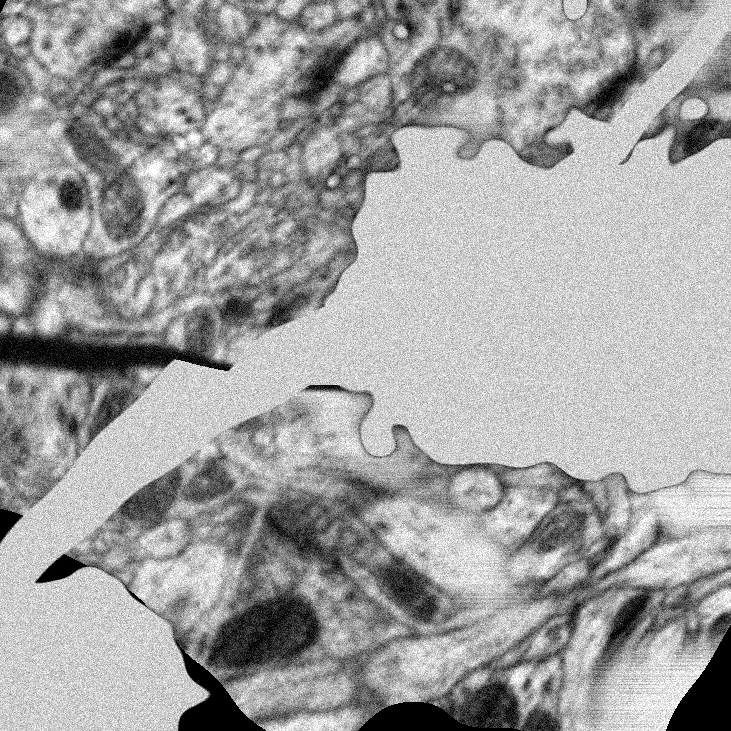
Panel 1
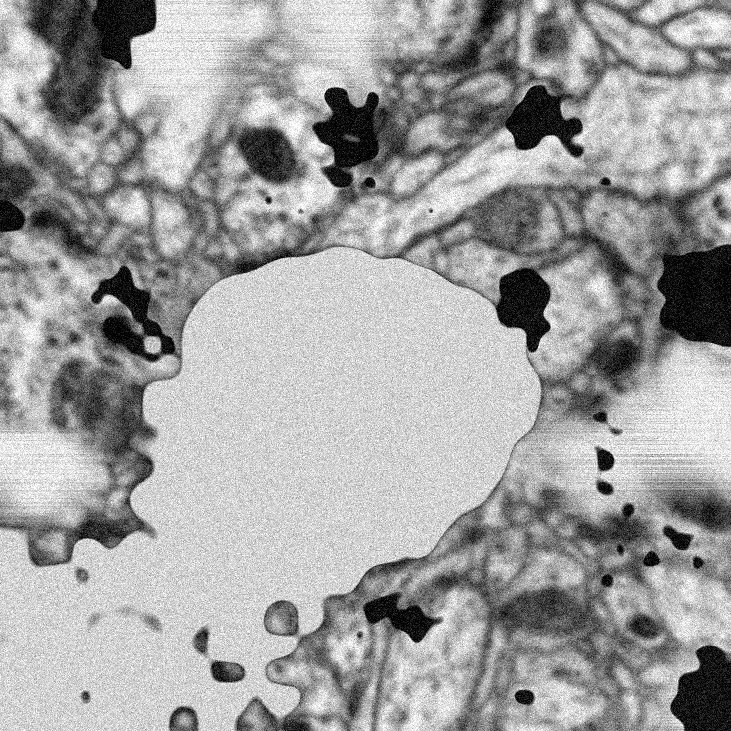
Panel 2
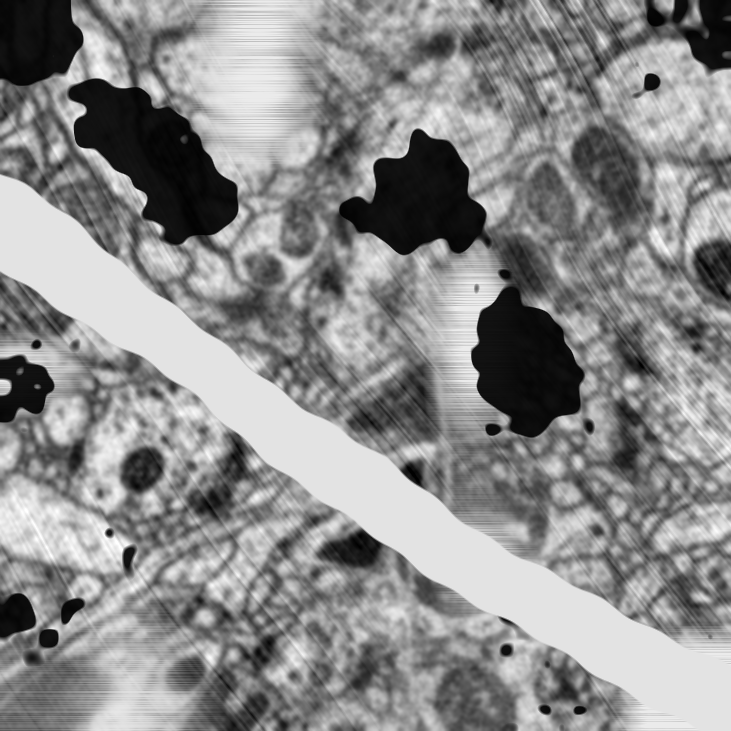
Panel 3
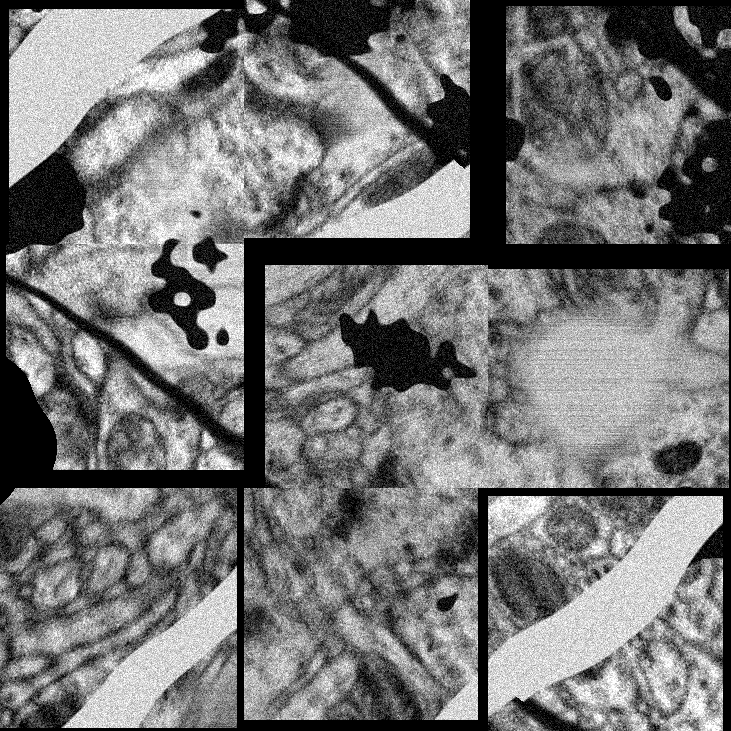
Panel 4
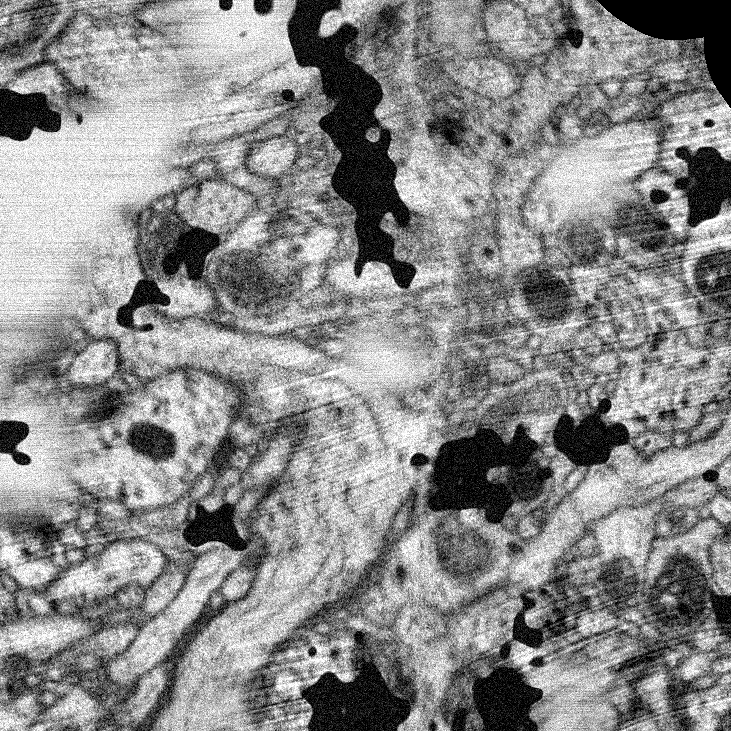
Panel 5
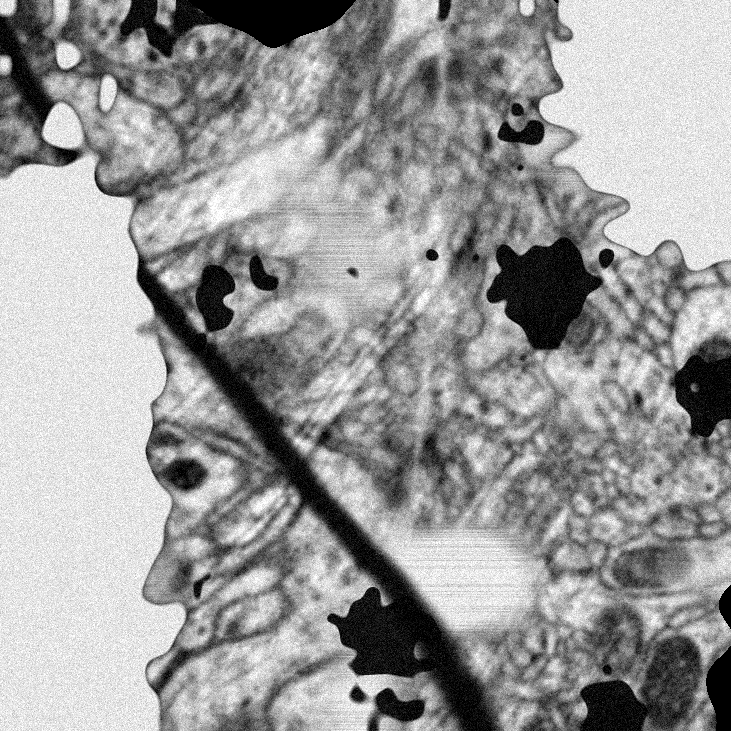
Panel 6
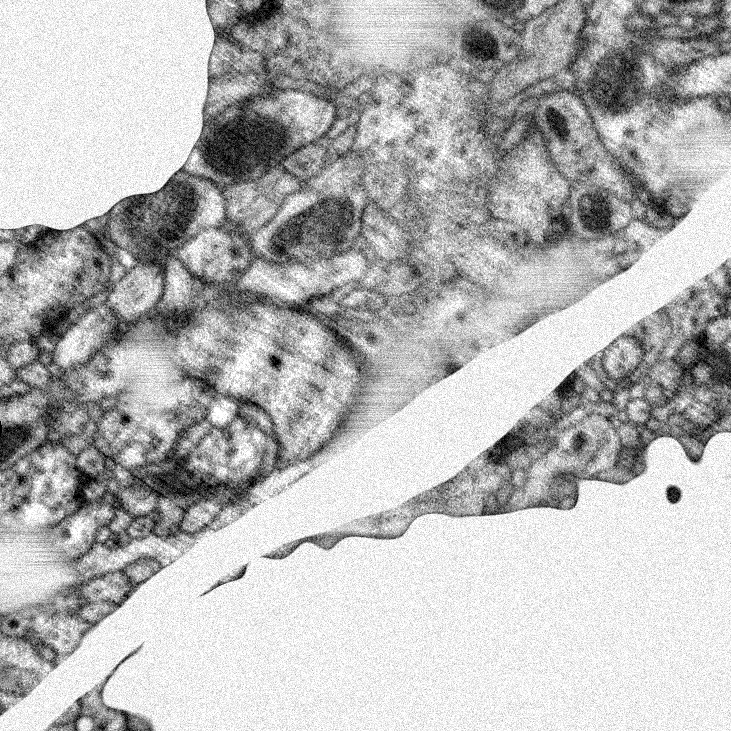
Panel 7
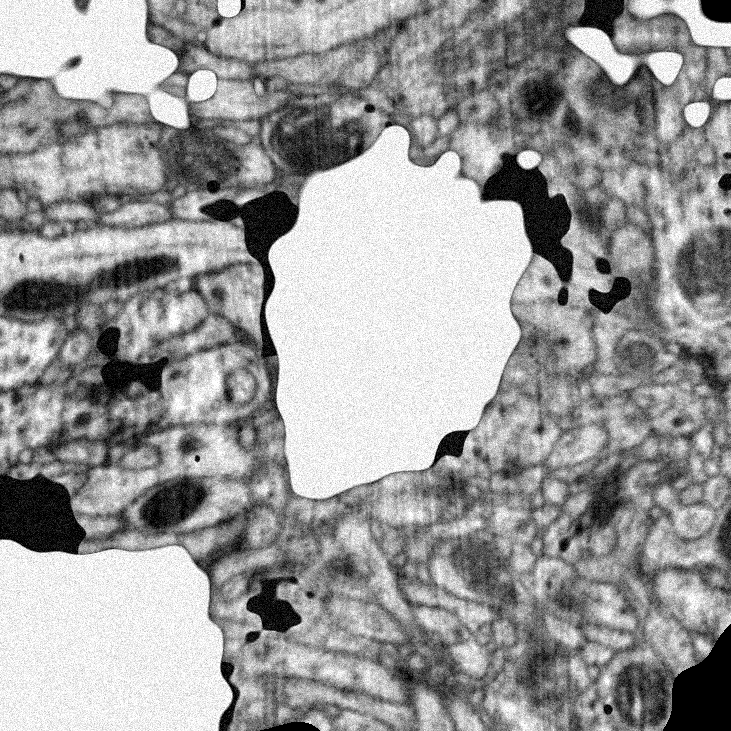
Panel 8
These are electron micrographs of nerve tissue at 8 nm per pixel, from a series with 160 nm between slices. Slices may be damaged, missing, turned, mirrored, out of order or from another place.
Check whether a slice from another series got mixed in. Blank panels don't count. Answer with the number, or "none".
none

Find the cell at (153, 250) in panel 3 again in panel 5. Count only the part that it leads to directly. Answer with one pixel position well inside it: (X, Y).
(182, 299)

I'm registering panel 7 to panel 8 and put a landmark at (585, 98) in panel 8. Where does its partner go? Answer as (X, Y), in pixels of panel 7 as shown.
(473, 11)

